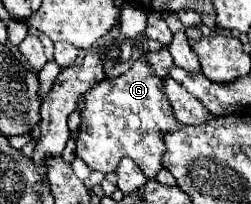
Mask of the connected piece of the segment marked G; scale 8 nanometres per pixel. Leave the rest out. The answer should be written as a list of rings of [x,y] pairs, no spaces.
[[[146,33],[136,37],[140,55],[126,73],[96,83],[84,97],[76,139],[76,157],[80,157],[92,171],[100,171],[104,175],[114,173],[118,161],[122,157],[130,157],[142,169],[146,179],[154,179],[164,167],[164,133],[174,133],[174,129],[180,129],[168,97],[164,97],[164,79],[152,73],[148,53],[140,47],[140,43],[146,39]]]

